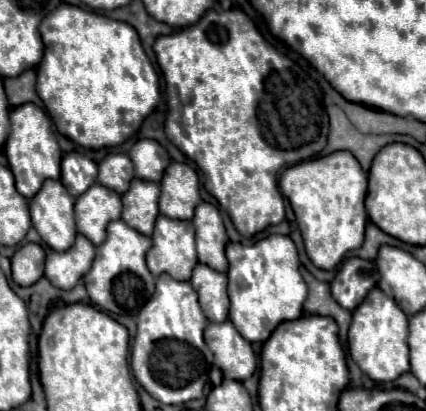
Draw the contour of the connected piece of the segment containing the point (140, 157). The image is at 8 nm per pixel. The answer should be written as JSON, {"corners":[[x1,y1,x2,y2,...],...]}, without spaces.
{"corners":[[138,140,132,150,128,152,132,158,136,178,148,182,160,182,166,166,170,164,168,152,156,140]]}

